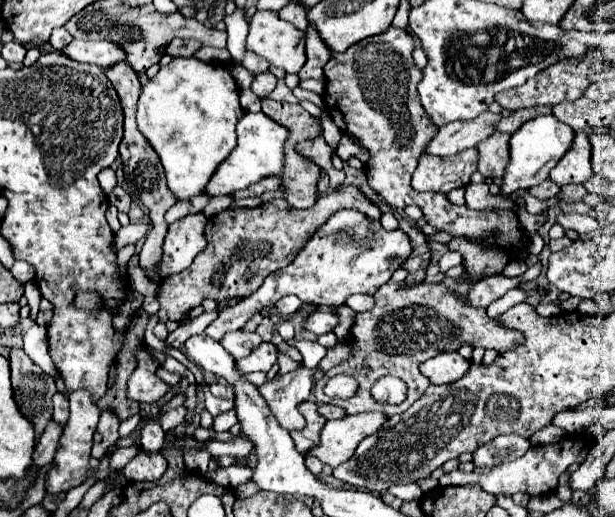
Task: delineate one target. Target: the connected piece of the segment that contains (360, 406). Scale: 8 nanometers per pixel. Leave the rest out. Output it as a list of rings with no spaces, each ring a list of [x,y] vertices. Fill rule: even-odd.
[[[390,280],[386,286],[382,286],[374,294],[374,298],[376,298],[376,306],[356,316],[356,326],[352,330],[356,354],[350,360],[330,368],[324,374],[324,378],[314,384],[314,394],[318,402],[336,404],[344,408],[346,414],[378,410],[378,412],[386,412],[388,416],[394,416],[394,414],[404,412],[430,386],[430,380],[426,380],[426,376],[420,372],[420,364],[440,352],[458,350],[462,344],[470,344],[474,348],[496,350],[498,354],[504,354],[508,350],[522,346],[526,340],[522,332],[506,328],[498,320],[490,318],[484,308],[466,306],[452,292],[448,292],[442,284],[422,282],[422,284],[406,288],[404,284],[396,284]],[[336,374],[346,374],[346,376],[356,378],[358,390],[352,398],[334,400],[324,394],[326,382]],[[386,374],[396,376],[406,384],[406,400],[398,406],[380,404],[370,394],[374,382]]]

